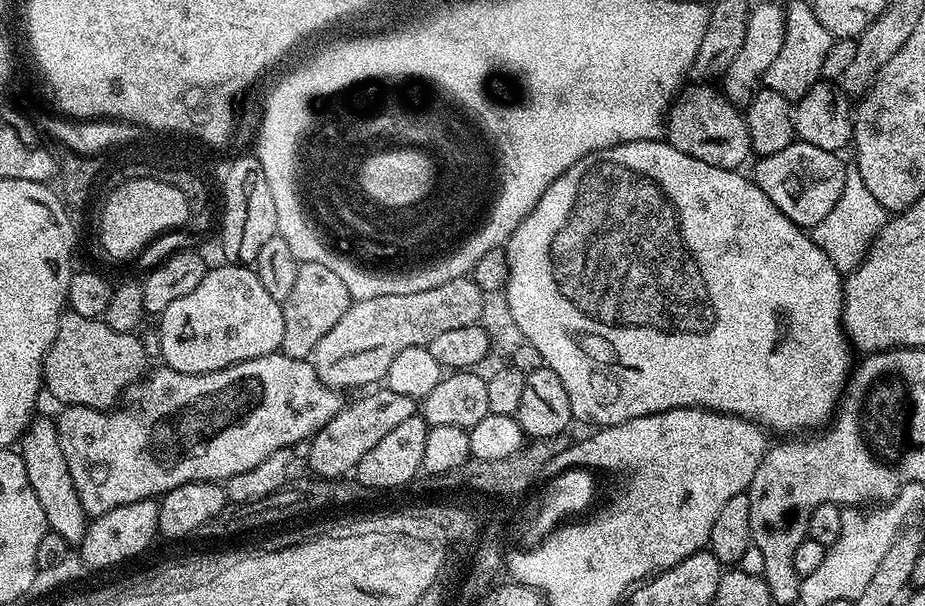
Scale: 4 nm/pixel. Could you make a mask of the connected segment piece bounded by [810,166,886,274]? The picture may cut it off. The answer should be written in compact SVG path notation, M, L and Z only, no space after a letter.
M852 166L844 173L842 194L838 202L834 202L834 210L830 210L830 214L826 214L822 222L815 224L810 235L812 241L824 251L826 258L834 262L837 270L847 274L860 267L865 254L884 229L885 223L884 207L880 205L878 198L874 198L874 194L870 194L870 190L866 190L862 182L862 174L858 174L856 167Z

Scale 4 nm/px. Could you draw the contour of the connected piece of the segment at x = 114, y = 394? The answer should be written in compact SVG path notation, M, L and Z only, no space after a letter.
M65 311L44 359L42 384L47 395L49 392L64 406L111 409L149 371L148 352L138 337L130 332L110 330L103 319L82 318L82 314Z

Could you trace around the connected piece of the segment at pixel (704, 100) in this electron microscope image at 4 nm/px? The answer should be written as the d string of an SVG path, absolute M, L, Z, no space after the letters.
M696 82L693 85L693 88L685 90L680 101L677 99L671 105L667 113L667 143L673 144L690 158L698 158L698 162L706 162L719 168L739 169L739 164L752 152L747 119L737 105L729 102L719 87L709 86L704 82Z

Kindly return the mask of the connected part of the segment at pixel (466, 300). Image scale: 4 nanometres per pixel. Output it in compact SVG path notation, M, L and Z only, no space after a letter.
M453 276L442 286L434 286L434 290L418 290L408 294L382 294L382 298L355 301L348 307L346 314L342 314L338 326L334 326L334 330L330 330L330 334L326 334L326 338L318 342L316 351L312 353L310 359L316 367L318 378L322 378L331 388L345 390L344 388L356 388L359 384L375 385L387 377L390 362L394 362L394 358L398 358L402 350L424 348L445 330L462 330L477 323L484 312L484 300L486 293L471 278Z

